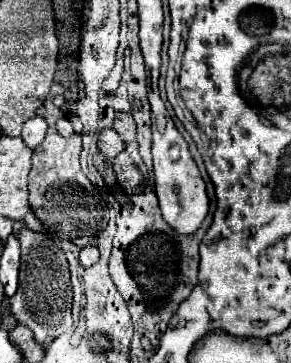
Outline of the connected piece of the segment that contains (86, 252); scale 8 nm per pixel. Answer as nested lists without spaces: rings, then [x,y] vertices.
[[[86,246],[80,250],[80,264],[84,268],[90,268],[96,262],[98,262],[98,248],[96,246]]]

